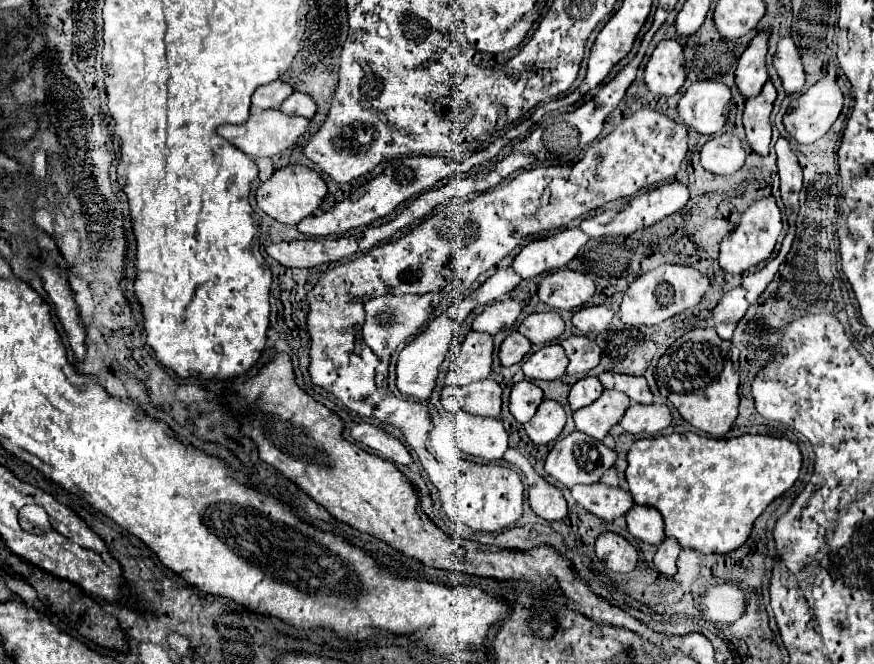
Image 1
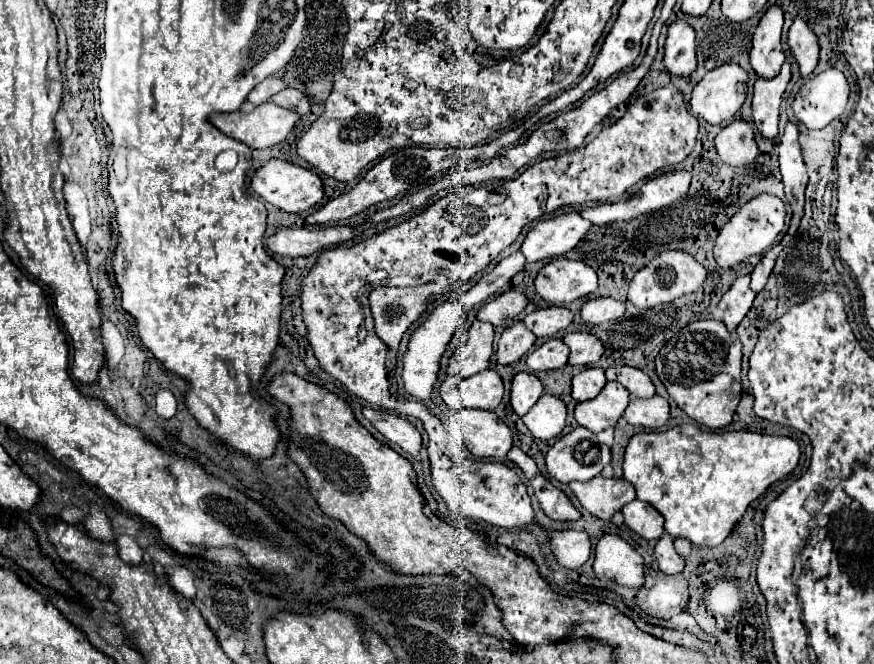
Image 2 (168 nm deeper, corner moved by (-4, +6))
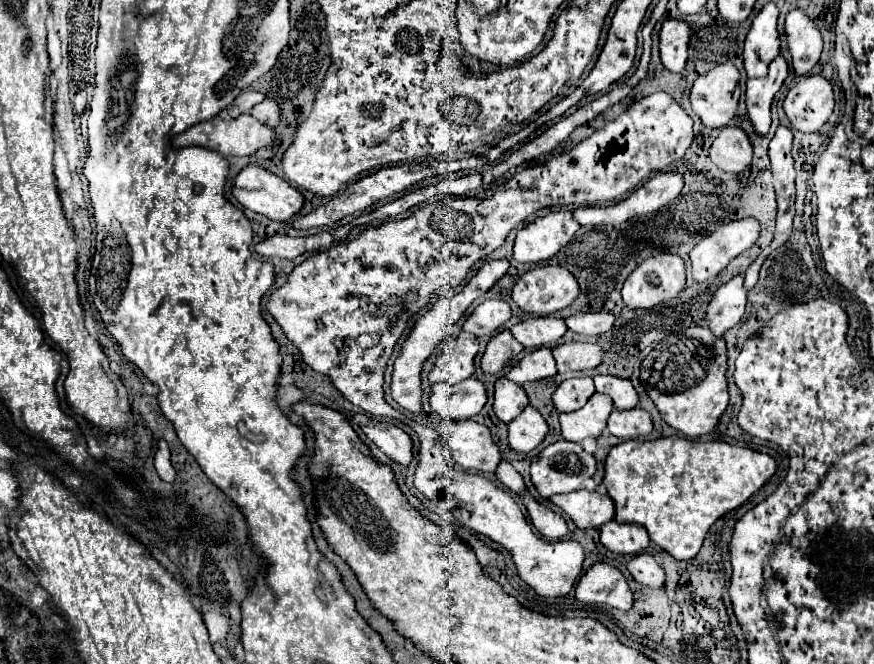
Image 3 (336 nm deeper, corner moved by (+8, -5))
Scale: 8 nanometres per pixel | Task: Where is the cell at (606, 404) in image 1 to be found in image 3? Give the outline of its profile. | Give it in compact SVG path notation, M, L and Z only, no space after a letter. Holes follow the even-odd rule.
M594 393L582 409L574 413L560 413L562 437L574 443L582 443L586 437L600 437L606 429L612 407L614 401L608 395Z

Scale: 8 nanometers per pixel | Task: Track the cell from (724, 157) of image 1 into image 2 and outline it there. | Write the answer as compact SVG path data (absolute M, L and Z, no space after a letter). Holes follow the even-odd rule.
M744 120L730 122L714 142L718 156L730 166L748 166L758 156L754 130Z

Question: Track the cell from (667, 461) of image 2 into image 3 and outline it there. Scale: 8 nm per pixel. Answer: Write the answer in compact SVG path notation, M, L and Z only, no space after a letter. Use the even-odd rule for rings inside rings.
M660 437L660 439L654 439L654 441L624 441L620 445L614 445L608 453L608 459L606 459L606 475L604 475L604 485L608 489L608 495L614 499L614 505L616 505L616 521L620 523L638 523L642 527L648 529L648 535L650 539L660 545L664 551L668 551L674 559L692 559L696 557L696 553L702 549L702 543L704 543L704 537L706 533L710 531L710 527L726 513L734 511L736 507L740 507L742 503L746 503L772 475L776 473L776 461L774 457L766 455L766 453L758 453L758 451L752 451L748 447L738 447L738 445L730 445L730 443L724 443L724 441L690 441L690 439L684 439L684 437Z

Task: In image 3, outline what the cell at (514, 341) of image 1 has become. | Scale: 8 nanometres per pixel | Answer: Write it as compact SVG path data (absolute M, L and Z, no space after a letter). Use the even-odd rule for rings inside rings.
M502 331L498 335L494 335L484 351L482 357L482 371L484 373L500 373L502 367L516 357L524 347L514 339L514 335L510 331Z

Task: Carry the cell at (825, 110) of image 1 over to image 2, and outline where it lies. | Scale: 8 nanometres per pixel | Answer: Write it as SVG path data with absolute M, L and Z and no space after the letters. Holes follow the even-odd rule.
M828 68L800 86L792 110L808 130L820 130L844 112L848 94L846 76L836 68Z

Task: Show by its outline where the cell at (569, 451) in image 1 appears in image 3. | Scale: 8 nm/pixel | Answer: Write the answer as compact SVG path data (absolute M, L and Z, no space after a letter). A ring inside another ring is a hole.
M560 439L552 445L548 445L534 461L532 461L532 469L530 469L530 475L532 475L532 483L534 487L538 489L538 493L548 499L550 495L556 495L556 493L570 493L570 491L576 491L582 487L582 483L586 479L590 479L592 475L596 473L596 459L592 455L588 455L582 445L576 445L572 441L566 441L566 439Z

